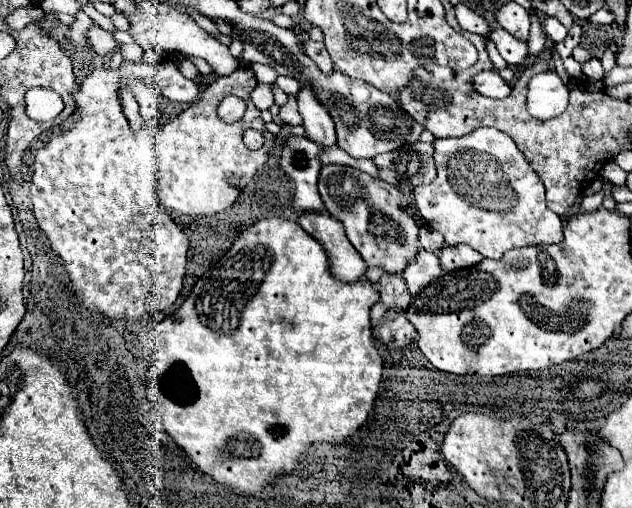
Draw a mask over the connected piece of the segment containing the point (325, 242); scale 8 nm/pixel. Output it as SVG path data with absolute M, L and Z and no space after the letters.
M305 212L303 216L297 216L297 224L321 242L329 256L329 272L335 276L335 280L349 284L365 278L367 264L347 240L339 220L327 212Z

